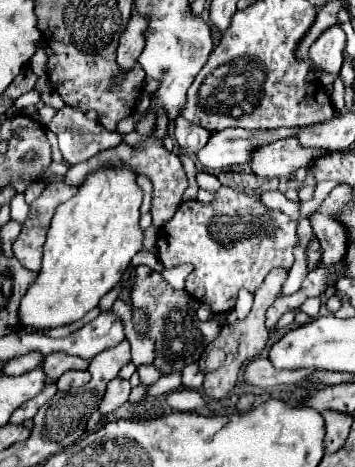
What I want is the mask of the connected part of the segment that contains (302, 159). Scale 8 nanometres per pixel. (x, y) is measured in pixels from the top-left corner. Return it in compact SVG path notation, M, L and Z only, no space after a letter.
M296 138L278 140L274 144L258 148L252 154L250 168L254 174L264 178L282 178L294 174L298 168L310 170L310 162L314 162L314 158L322 154L330 154L330 150L304 148L298 144Z

